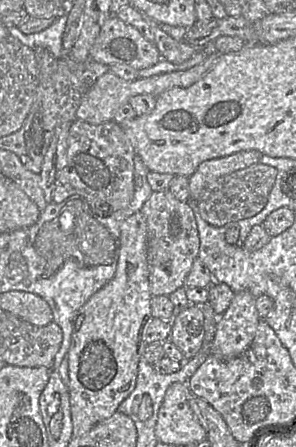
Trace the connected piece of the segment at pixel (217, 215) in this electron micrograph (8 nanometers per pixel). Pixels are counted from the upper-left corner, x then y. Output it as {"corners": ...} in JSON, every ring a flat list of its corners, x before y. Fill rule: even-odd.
{"corners":[[257,163,218,178,204,188,198,200,202,219,211,226,222,227,255,216,265,207,276,175,275,168]]}

